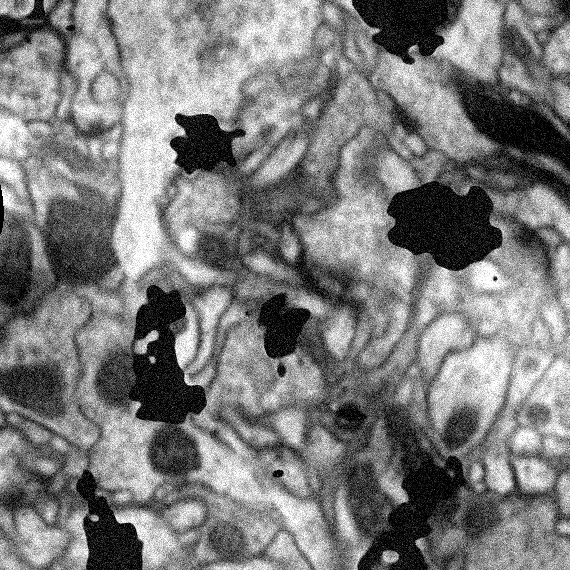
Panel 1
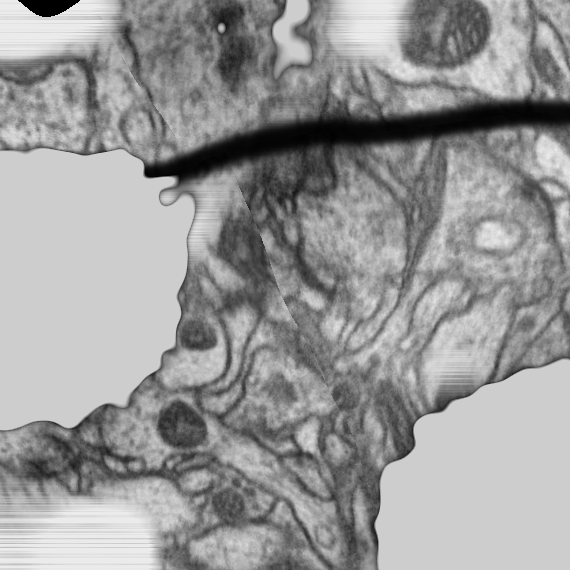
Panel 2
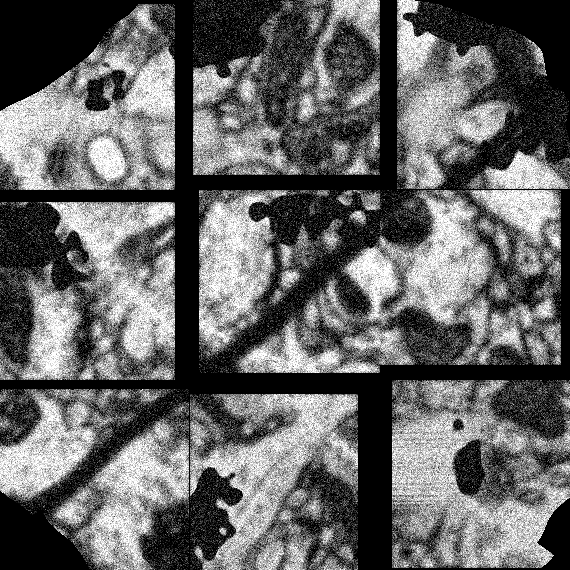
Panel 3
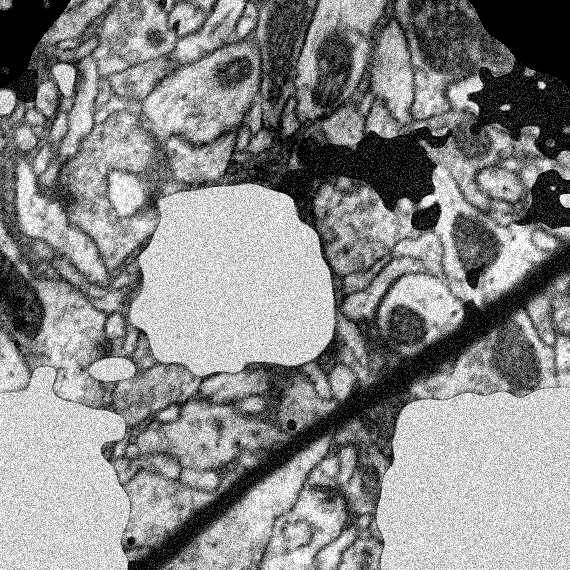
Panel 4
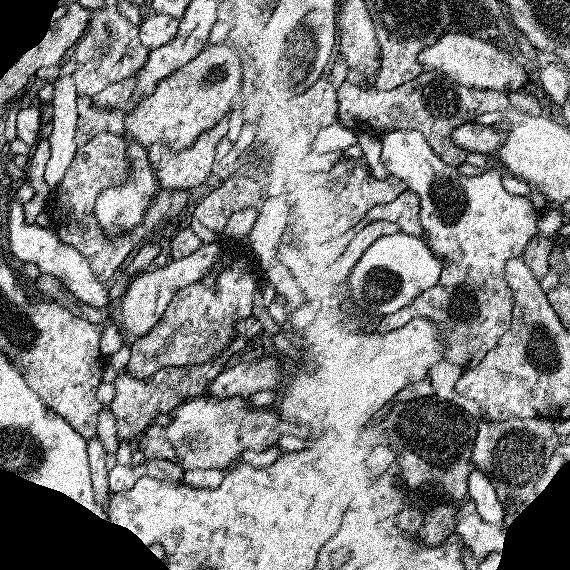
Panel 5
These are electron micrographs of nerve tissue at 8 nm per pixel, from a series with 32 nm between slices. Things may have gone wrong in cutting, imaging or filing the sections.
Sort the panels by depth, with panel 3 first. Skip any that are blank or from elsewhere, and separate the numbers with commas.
3, 2, 1, 4, 5

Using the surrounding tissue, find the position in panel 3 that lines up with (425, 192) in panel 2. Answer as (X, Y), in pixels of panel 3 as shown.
(128, 259)

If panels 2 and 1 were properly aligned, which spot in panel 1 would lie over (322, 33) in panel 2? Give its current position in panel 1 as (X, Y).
(315, 10)

